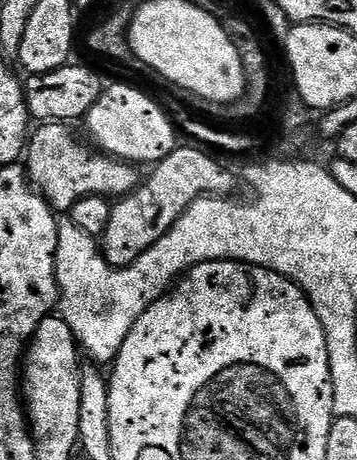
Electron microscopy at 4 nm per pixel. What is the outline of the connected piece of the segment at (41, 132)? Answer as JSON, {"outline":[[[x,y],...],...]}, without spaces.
{"outline":[[[47,122],[38,125],[27,142],[29,181],[54,211],[68,212],[87,196],[124,196],[136,189],[139,185],[136,165],[102,154],[92,145],[84,146],[69,130],[72,129],[66,123]]]}

